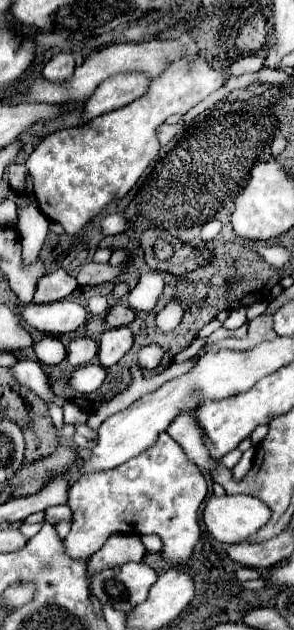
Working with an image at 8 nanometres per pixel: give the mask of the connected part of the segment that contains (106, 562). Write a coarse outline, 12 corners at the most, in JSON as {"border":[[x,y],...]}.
{"border":[[113,535],[89,559],[89,573],[143,561],[137,535]]}

